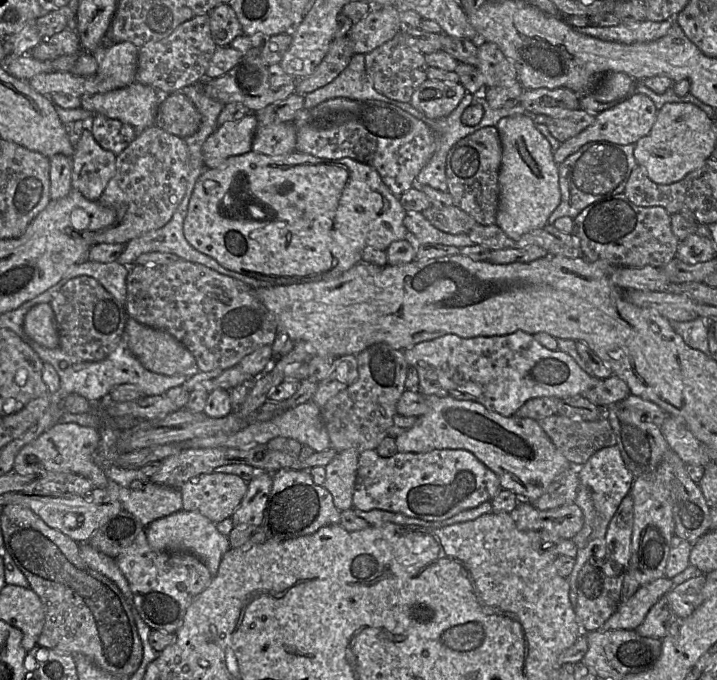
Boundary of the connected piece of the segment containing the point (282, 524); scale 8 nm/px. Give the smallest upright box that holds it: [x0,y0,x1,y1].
[262,468,341,540]

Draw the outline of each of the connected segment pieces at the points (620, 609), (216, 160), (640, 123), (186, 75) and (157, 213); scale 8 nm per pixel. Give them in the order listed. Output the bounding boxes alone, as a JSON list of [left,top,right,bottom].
[[598,577,673,630],[202,113,258,168],[554,93,657,165],[136,14,216,95],[93,125,189,245]]

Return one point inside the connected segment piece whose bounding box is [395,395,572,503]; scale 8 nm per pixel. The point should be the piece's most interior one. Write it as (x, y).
(517, 450)

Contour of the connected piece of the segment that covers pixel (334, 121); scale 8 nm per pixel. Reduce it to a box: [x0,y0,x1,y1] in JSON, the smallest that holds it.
[293,98,436,197]

